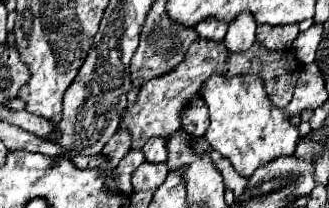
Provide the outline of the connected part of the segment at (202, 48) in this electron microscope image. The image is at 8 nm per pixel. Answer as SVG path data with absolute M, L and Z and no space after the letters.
M197 39L191 43L181 67L177 67L177 71L171 71L169 75L163 75L161 79L151 79L149 83L145 83L137 95L137 101L121 113L119 129L131 133L131 149L135 149L135 151L143 149L143 145L149 137L167 137L167 135L177 133L181 129L181 123L179 123L181 107L185 107L185 101L189 97L199 93L201 85L213 73L223 73L229 77L239 75L239 53L231 53L223 41Z

